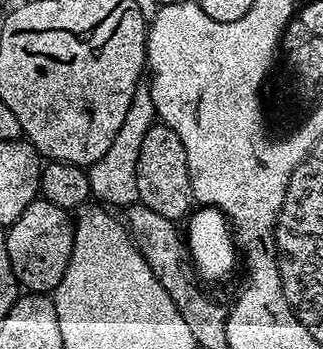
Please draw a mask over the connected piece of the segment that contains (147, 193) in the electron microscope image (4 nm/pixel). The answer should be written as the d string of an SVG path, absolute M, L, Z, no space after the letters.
M154 124L143 139L137 178L140 205L151 208L151 212L159 212L159 216L167 216L167 220L180 223L194 209L195 199L183 140L179 140L179 136L164 124Z

